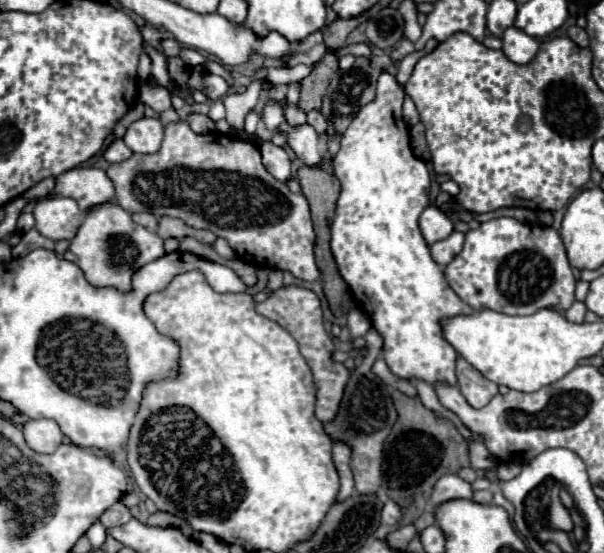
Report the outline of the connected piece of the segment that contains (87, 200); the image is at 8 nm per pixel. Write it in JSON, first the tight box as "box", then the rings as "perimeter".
{"box":[48,167,114,211],"perimeter":[[[74,167],[56,177],[56,185],[48,197],[72,197],[82,211],[106,203],[114,197],[114,187],[108,175],[96,167]]]}

